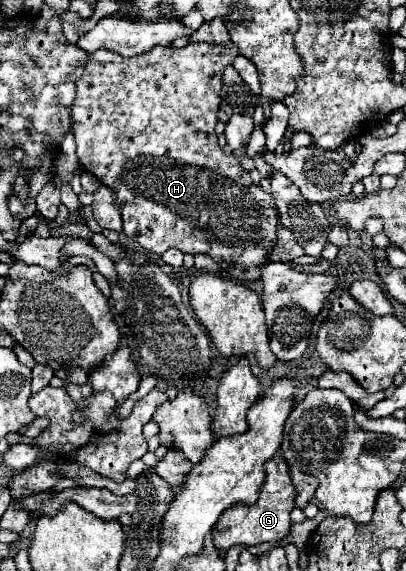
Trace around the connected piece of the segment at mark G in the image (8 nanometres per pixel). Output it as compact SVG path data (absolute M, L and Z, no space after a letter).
M273 456L265 464L265 484L259 492L259 500L251 506L233 506L219 518L217 522L217 534L215 534L215 546L217 550L229 550L235 544L243 546L255 546L263 542L279 542L289 534L291 526L291 510L295 508L295 486L289 476L289 466L283 456Z

